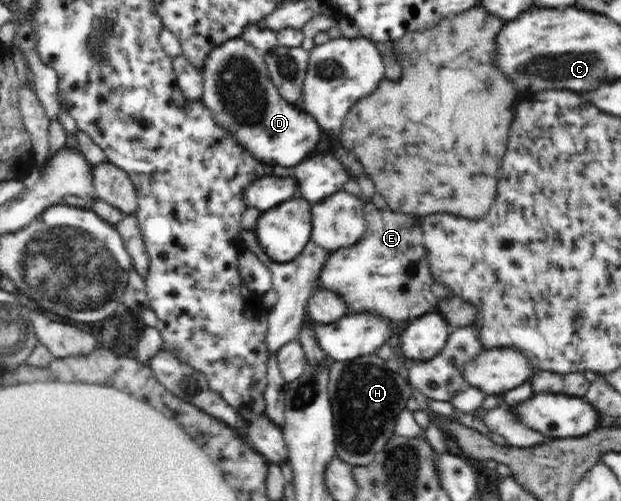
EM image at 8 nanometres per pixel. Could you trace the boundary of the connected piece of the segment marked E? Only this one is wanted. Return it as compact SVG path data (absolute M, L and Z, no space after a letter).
M371 201L365 204L364 218L366 230L363 237L353 245L329 253L317 287L337 292L345 300L349 313L373 312L394 323L433 311L439 298L431 291L434 281L425 256L421 218L413 214L397 213L389 208L377 209Z

